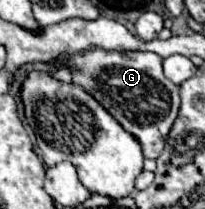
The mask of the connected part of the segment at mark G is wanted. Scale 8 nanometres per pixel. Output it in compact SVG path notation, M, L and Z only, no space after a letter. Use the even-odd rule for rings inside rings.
M86 51L84 55L74 55L70 59L56 59L62 65L78 65L82 71L74 73L74 83L86 87L114 117L116 121L130 131L144 149L144 157L158 159L168 131L176 121L180 111L180 87L172 83L162 73L162 57L156 53L116 53L116 51Z

